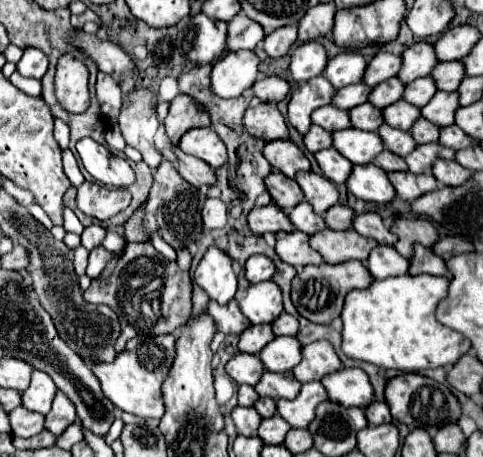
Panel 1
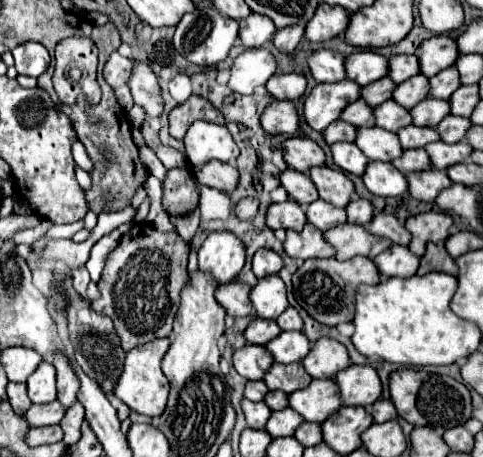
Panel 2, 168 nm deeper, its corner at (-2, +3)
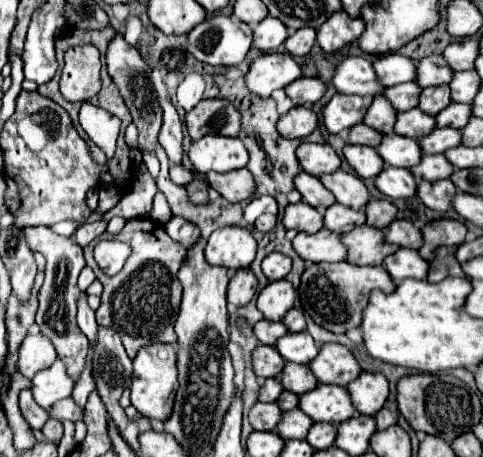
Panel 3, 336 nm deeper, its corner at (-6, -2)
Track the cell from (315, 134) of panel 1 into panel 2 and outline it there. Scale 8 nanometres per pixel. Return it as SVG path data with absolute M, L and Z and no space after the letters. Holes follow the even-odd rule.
M337 120L337 122L329 124L327 130L323 132L327 144L335 144L335 142L353 142L353 140L355 140L355 134L357 134L357 126L349 124L349 122L343 122L343 120Z

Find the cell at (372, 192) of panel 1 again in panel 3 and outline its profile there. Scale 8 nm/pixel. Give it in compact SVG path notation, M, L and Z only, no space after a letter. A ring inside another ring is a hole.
M385 167L381 175L375 179L377 189L391 197L391 199L407 199L413 197L417 191L417 183L409 169L399 169L399 167Z

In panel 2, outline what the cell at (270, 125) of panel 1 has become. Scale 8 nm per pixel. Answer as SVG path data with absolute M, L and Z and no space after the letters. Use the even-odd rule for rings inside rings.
M273 100L263 116L261 126L267 134L293 134L299 128L299 114L293 102L289 100Z

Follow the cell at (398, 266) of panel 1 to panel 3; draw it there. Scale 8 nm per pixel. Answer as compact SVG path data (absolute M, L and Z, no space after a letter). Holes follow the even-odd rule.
M399 249L395 255L389 255L383 265L395 283L401 283L407 277L425 279L429 271L429 263L413 249Z

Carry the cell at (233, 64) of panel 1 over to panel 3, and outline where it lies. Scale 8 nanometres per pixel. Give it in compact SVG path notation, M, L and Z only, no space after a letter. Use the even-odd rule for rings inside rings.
M263 53L251 61L245 79L247 89L257 97L269 97L271 91L283 89L301 77L299 65L287 53Z

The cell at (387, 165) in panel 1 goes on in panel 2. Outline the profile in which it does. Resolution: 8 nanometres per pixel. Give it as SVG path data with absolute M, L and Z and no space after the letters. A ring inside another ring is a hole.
M419 148L419 150L405 150L401 158L393 160L393 166L395 166L397 170L401 170L403 174L409 174L409 172L429 170L429 168L431 168L431 160L427 158L425 148Z

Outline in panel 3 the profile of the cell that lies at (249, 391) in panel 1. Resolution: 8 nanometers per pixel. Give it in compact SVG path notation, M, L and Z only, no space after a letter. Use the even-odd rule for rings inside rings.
M265 379L263 385L261 385L261 391L259 391L259 401L273 403L273 401L277 401L281 391L283 391L283 387L277 379Z

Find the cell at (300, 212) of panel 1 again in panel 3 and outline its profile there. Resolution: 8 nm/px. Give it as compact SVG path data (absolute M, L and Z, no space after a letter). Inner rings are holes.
M333 203L331 207L327 207L325 211L325 227L333 233L347 233L351 231L351 227L357 227L357 225L363 225L365 223L365 213L363 211L353 211L353 209L347 209L339 203Z

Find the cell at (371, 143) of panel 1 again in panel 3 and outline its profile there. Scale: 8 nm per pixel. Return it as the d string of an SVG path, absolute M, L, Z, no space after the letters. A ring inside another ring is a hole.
M385 135L381 143L377 145L379 157L391 165L391 167L413 167L421 159L419 143L409 137L399 137L399 135Z

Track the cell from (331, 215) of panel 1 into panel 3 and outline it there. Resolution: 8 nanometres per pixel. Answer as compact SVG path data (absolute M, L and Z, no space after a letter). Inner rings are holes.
M373 199L365 205L363 211L367 215L367 225L375 229L385 229L397 215L397 207L387 199Z

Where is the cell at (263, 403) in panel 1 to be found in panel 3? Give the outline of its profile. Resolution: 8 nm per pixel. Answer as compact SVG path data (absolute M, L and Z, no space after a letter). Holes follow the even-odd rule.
M283 391L277 399L277 405L281 407L281 411L289 411L289 409L295 409L299 403L299 397L295 393L289 393L289 391Z

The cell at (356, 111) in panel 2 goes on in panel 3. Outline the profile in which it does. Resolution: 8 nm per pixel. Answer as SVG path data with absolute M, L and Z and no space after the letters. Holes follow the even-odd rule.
M377 95L371 103L371 107L367 109L365 117L363 117L363 123L373 127L375 131L383 133L383 135L389 135L393 133L393 125L395 125L395 109L391 105L387 105L387 99L383 99L381 95Z

